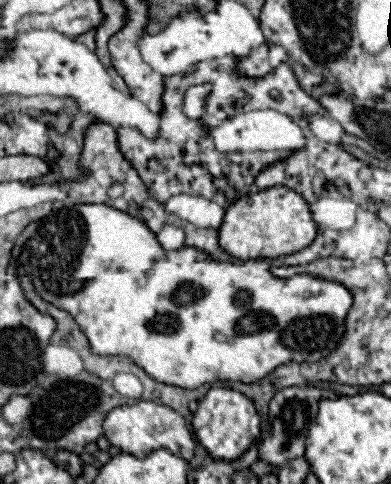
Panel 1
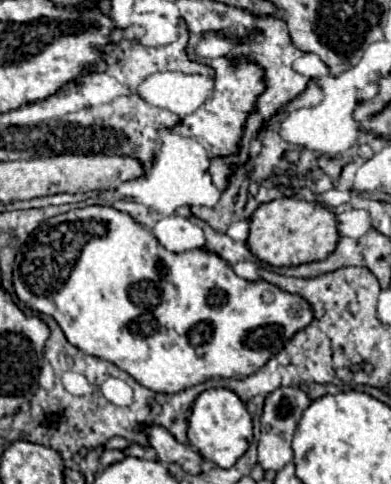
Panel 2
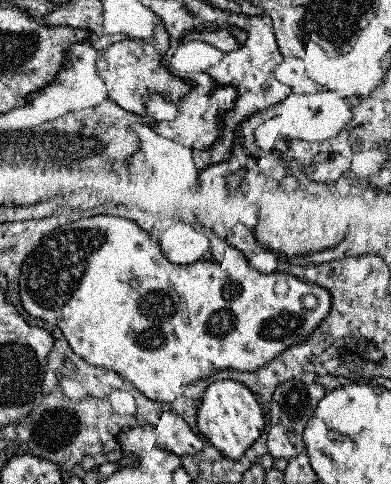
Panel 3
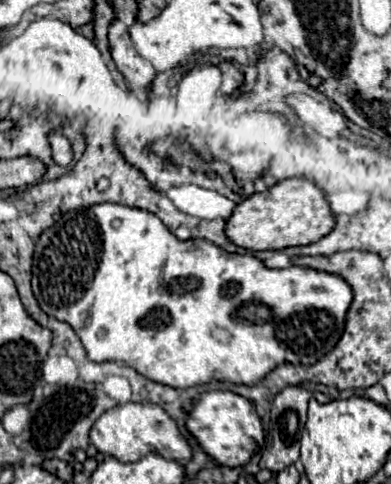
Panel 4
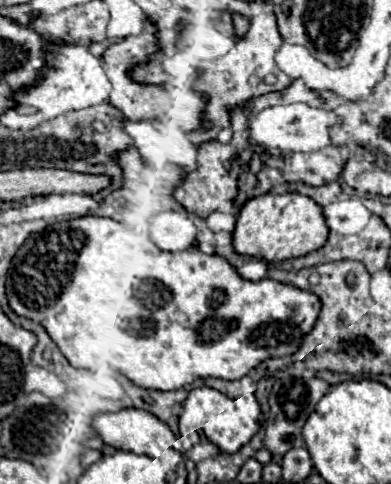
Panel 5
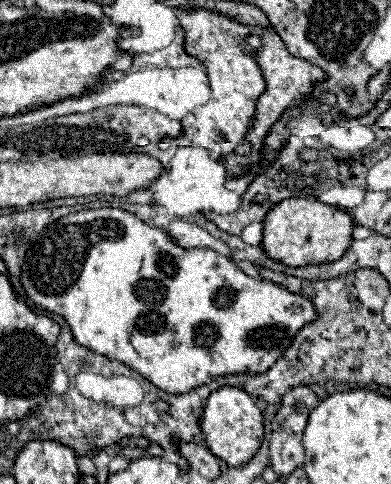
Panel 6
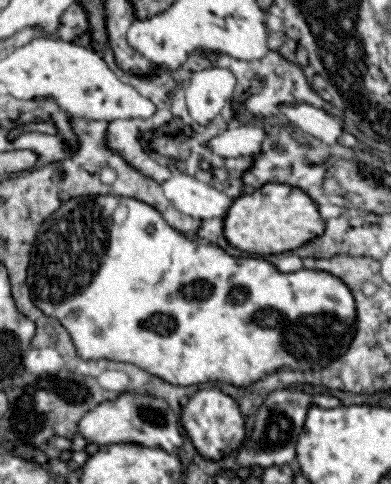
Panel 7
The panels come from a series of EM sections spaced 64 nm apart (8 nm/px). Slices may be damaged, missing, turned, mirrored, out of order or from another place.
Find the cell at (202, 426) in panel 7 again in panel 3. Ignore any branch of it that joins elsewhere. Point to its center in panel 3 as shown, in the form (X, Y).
(232, 419)

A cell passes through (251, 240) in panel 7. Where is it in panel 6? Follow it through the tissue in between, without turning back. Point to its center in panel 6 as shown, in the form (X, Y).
(302, 233)

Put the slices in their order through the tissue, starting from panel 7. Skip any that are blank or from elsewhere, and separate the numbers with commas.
7, 4, 1, 5, 3, 2, 6

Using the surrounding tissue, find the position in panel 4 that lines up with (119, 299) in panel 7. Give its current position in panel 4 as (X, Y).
(120, 297)

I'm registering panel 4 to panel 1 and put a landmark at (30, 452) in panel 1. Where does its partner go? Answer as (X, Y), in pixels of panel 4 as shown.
(31, 464)

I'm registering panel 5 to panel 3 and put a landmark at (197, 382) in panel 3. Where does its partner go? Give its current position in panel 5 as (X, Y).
(179, 389)

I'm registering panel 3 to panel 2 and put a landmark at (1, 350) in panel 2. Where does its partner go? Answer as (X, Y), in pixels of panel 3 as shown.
(6, 362)

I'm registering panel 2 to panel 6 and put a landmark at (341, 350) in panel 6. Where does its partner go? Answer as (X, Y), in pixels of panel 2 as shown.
(330, 351)

